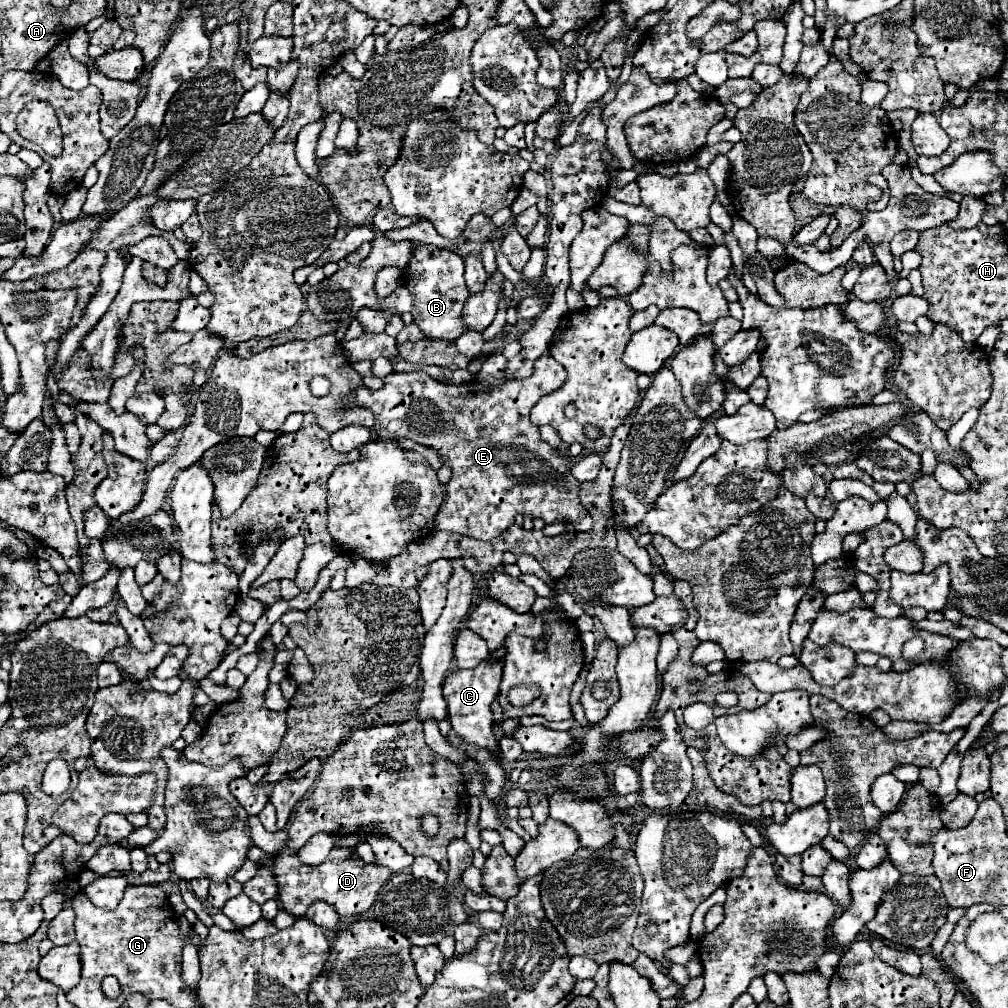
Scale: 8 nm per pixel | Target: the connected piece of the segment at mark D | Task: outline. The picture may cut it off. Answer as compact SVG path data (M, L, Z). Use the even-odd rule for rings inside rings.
M284 847L274 857L274 867L272 867L276 881L278 881L278 887L280 887L280 903L282 903L284 911L288 911L296 917L302 917L306 913L306 909L314 901L320 899L320 901L330 903L340 917L360 917L360 915L364 915L372 907L380 887L390 881L392 871L388 867L368 865L362 859L357 858L359 856L355 849L333 848L326 861L312 867L312 865L306 865L298 859L296 849Z

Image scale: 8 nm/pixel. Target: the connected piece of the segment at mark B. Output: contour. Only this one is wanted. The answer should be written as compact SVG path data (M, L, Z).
M414 243L410 253L412 253L410 263L402 277L414 297L414 305L410 311L414 323L422 329L422 333L428 339L456 341L462 333L468 331L460 319L460 311L466 299L470 297L468 287L464 283L464 259L454 251L438 249L434 245L422 245L422 243Z

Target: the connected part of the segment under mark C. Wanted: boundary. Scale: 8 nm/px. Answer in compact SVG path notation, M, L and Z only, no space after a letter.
M492 655L486 657L478 667L468 671L458 671L458 673L452 671L444 679L444 699L448 701L448 717L456 735L462 737L466 743L474 743L490 749L494 757L498 757L500 751L492 733L490 703L498 695L500 679L502 679L502 659L494 659Z

